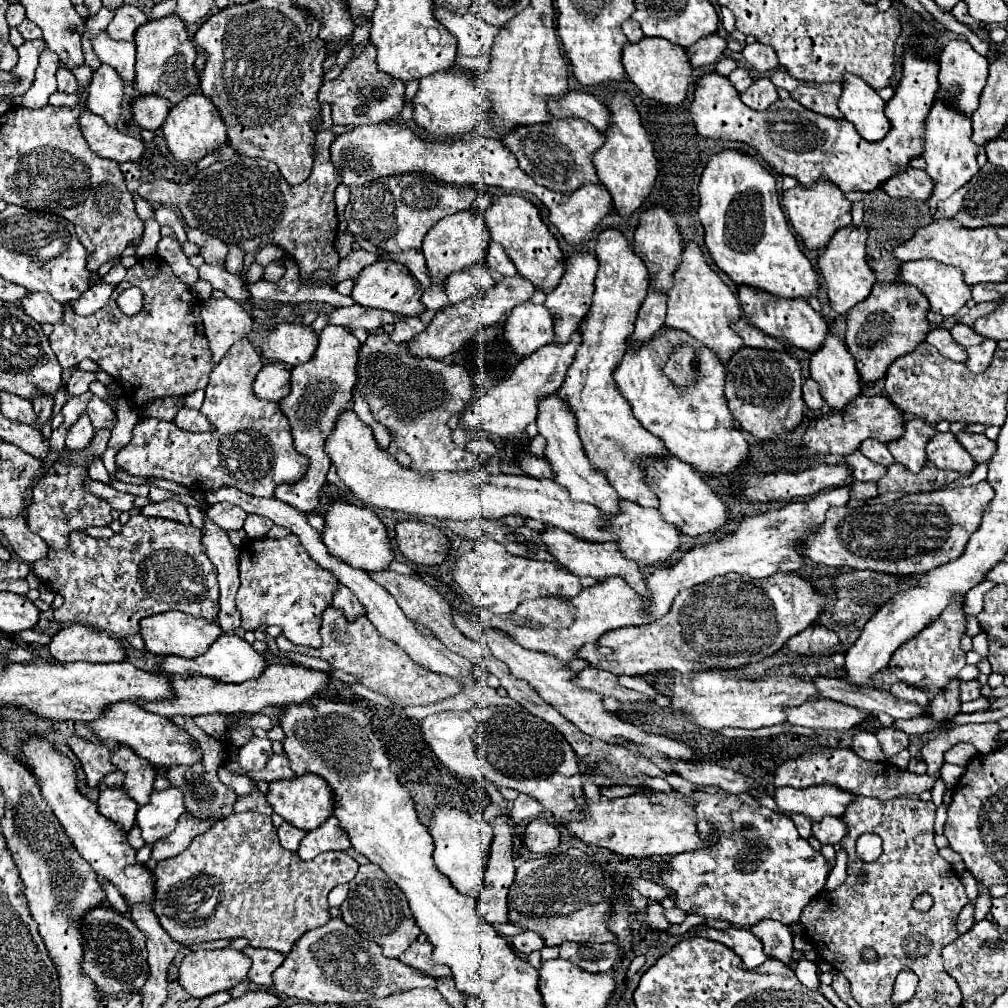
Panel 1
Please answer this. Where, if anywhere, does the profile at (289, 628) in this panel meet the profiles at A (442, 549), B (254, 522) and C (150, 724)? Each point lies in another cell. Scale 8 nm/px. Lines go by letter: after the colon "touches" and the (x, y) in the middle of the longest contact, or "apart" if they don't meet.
A: apart
B: touches (257, 538)
C: apart

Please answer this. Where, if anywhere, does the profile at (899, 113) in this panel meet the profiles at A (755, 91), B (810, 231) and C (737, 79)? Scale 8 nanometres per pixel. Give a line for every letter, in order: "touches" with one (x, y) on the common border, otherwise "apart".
A: touches (753, 108)
B: touches (828, 180)
C: touches (732, 85)

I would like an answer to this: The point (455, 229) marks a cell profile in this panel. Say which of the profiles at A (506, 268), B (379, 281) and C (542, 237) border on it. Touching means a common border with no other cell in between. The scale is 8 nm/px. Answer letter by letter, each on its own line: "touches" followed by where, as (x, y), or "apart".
A: touches (486, 249)
B: touches (422, 301)
C: touches (485, 226)

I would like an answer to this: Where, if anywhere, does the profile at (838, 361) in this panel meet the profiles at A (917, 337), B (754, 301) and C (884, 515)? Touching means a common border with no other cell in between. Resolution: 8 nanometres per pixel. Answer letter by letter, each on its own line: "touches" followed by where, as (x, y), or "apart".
A: touches (855, 365)
B: touches (821, 344)
C: apart

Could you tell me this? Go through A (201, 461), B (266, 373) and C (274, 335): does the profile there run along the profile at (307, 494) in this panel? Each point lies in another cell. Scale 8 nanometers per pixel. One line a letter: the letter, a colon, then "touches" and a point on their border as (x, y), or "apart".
A: touches (294, 448)
B: touches (290, 386)
C: touches (311, 356)

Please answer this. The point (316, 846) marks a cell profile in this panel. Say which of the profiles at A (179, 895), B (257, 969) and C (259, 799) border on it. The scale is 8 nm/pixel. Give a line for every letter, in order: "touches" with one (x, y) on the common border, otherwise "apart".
A: touches (318, 854)
B: apart
C: apart

